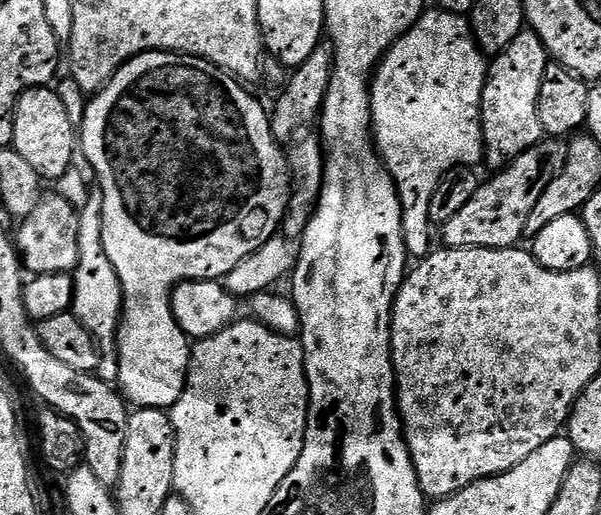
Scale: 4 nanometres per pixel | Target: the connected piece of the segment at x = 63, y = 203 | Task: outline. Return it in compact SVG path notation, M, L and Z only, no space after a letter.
M44 196L31 214L18 222L17 252L28 274L71 273L77 268L81 249L78 247L80 210L74 209L64 197Z

